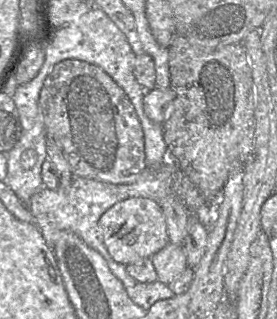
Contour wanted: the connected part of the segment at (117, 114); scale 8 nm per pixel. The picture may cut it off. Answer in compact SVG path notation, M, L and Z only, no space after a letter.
M78 59L57 63L44 80L39 106L46 136L59 144L74 177L130 184L147 167L143 129L134 106L100 67Z

